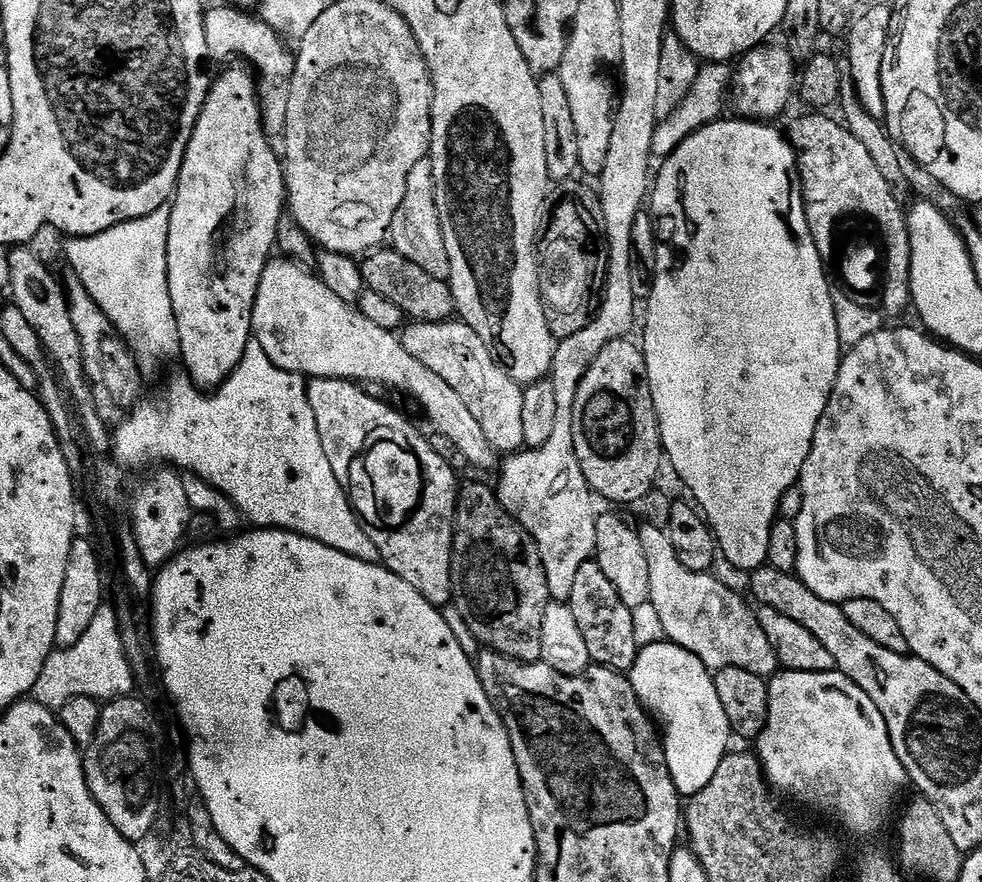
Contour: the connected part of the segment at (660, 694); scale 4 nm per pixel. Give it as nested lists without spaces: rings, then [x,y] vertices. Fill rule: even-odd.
[[[659,642],[641,647],[636,653],[636,660],[630,669],[630,679],[638,694],[644,711],[652,716],[655,712],[721,712],[722,698],[718,698],[718,690],[713,673],[694,654],[671,642]]]

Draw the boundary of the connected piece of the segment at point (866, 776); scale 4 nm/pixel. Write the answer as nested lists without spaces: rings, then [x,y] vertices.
[[[791,670],[777,671],[776,675],[767,681],[768,685],[768,717],[764,723],[764,728],[760,731],[758,739],[755,741],[755,755],[760,757],[760,766],[764,769],[764,775],[771,787],[777,793],[785,792],[788,796],[793,796],[800,804],[805,804],[808,808],[817,808],[820,812],[825,812],[828,816],[833,816],[842,827],[848,832],[853,832],[856,836],[876,836],[888,824],[888,819],[892,816],[892,807],[896,804],[896,799],[900,796],[904,784],[909,783],[908,771],[902,766],[894,746],[890,742],[890,734],[886,730],[886,722],[878,710],[878,706],[848,676],[839,670],[830,672],[794,672]]]

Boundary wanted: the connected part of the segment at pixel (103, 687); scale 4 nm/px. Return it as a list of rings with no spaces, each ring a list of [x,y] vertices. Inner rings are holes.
[[[102,610],[94,614],[94,622],[90,622],[90,630],[78,638],[78,642],[69,648],[53,651],[52,657],[42,666],[42,674],[34,689],[34,696],[46,707],[59,710],[66,702],[79,696],[90,696],[95,700],[107,702],[119,696],[133,695],[138,681],[132,670],[132,663],[124,649],[120,637],[120,623],[115,611]]]

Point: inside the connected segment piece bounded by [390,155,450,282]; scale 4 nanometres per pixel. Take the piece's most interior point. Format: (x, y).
(416, 233)

